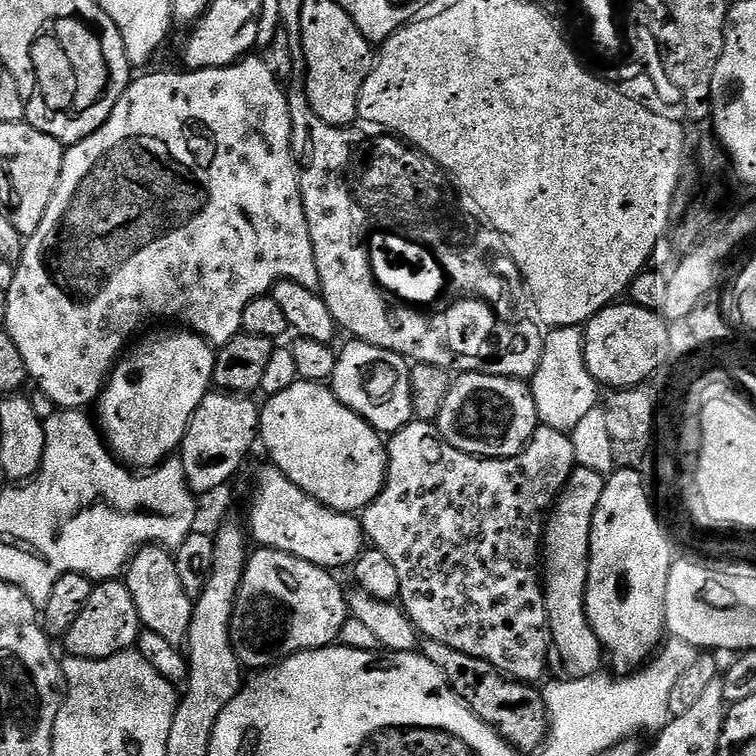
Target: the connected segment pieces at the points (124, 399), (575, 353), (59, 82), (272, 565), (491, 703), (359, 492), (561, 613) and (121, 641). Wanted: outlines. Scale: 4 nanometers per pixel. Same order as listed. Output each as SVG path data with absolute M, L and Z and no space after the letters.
M176 331L180 332L164 332L161 336L150 337L145 344L138 345L136 349L133 347L112 369L112 375L108 377L106 387L100 393L99 431L107 447L125 465L136 470L151 470L164 463L179 449L184 442L184 435L188 423L192 421L194 410L198 410L198 406L213 387L212 375L217 349L194 332Z
M579 327L551 329L544 336L543 354L539 366L530 380L535 399L537 419L548 428L565 434L571 430L600 402L600 386L586 370L583 333Z
M62 22L56 26L56 34L54 36L76 36L76 38L52 38L52 40L38 40L36 46L30 46L30 56L34 54L36 58L30 58L30 60L38 60L38 64L32 64L34 66L34 76L36 76L36 88L40 92L40 96L46 96L44 102L40 102L38 106L30 106L30 112L24 112L24 120L29 124L33 124L36 128L48 120L68 120L68 118L74 118L76 122L80 122L82 118L82 112L86 114L104 114L104 117L110 118L112 112L106 112L106 110L82 110L82 92L80 92L80 102L76 100L76 92L78 90L78 84L76 84L76 78L74 78L74 68L78 70L84 70L82 74L78 72L78 80L86 80L86 100L92 100L94 104L94 98L96 94L100 92L100 88L112 88L114 84L118 84L121 90L125 92L128 88L130 81L133 79L134 72L128 62L102 62L102 60L128 60L128 51L112 50L112 54L70 54L70 56L62 56L62 52L58 52L58 46L62 44L70 44L70 48L74 46L74 50L102 50L98 48L98 42L84 42L84 38L78 38L78 36L90 36L94 30L92 26L88 30L72 24L72 22Z
M257 547L249 555L230 625L232 645L245 669L271 668L287 656L339 641L350 620L349 597L332 576L329 569L276 548Z
M425 639L422 655L443 672L452 692L482 722L486 722L499 736L503 736L517 753L539 753L548 739L550 725L543 691L528 682L521 682L505 676L490 662L474 658L462 650L454 650L437 640Z
M297 379L278 395L267 397L266 403L268 405L260 408L258 436L262 444L264 440L271 463L284 473L287 480L335 512L359 513L379 494L388 462L385 441L381 433L371 428L358 413L350 411L327 383Z
M572 486L558 497L561 512L553 511L546 520L542 541L542 587L552 635L552 649L548 651L548 672L557 680L590 678L601 671L600 639L590 626L588 611L584 605L584 595L588 589L591 513L597 506L598 495L595 491L579 492Z
M119 579L105 580L93 587L90 602L86 602L82 614L74 618L74 626L70 626L62 644L69 648L67 651L71 655L84 660L101 660L110 658L116 652L129 651L141 639L141 633L140 615L127 583Z

